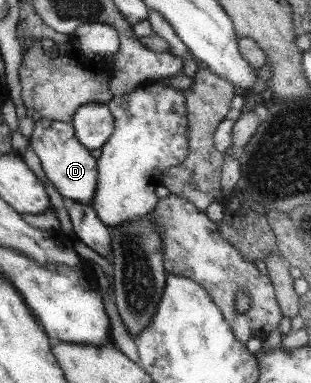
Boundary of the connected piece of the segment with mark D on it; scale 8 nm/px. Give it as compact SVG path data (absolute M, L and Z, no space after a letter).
M42 118L35 122L28 139L34 154L40 159L45 176L63 198L89 204L94 201L100 172L96 172L96 158L90 154L89 147L85 147L77 138L72 122Z

